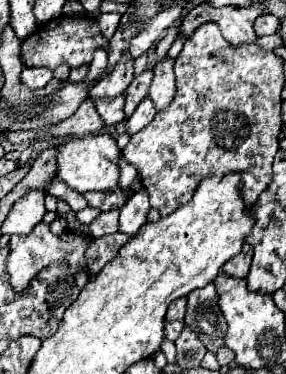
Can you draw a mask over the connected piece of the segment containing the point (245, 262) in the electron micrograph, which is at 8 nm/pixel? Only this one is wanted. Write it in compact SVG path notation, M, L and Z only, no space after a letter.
M244 244L242 252L222 266L222 272L230 274L234 278L246 278L248 270L250 270L250 262L252 262L252 246Z

